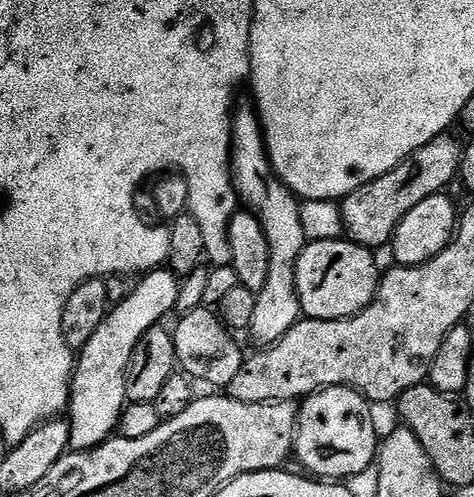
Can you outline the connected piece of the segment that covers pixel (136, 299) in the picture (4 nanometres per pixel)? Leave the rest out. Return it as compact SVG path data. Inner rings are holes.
M152 270L123 301L108 311L105 322L97 326L93 338L85 342L78 353L75 370L71 377L71 398L69 401L69 423L71 426L71 448L86 450L112 439L118 429L119 419L127 404L125 378L133 350L137 342L145 338L145 330L156 327L167 315L175 312L175 303L181 283L180 277L170 270Z

